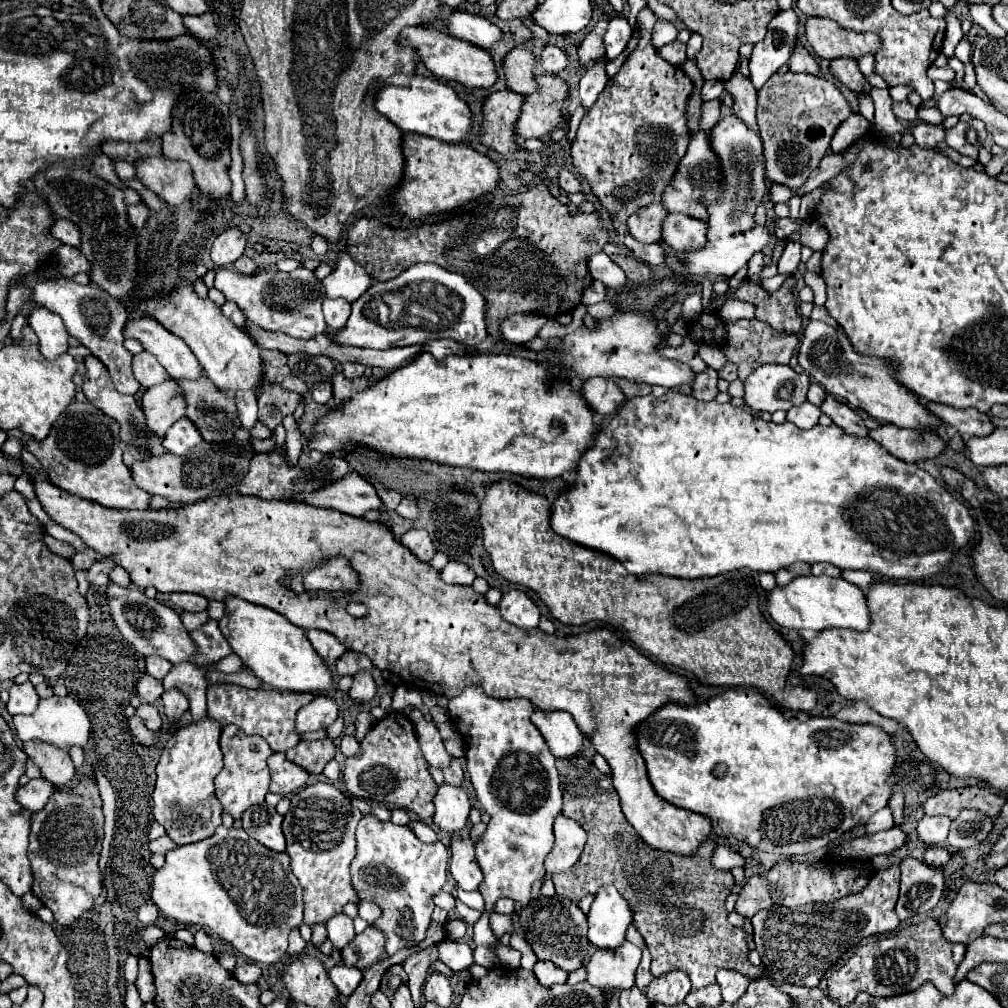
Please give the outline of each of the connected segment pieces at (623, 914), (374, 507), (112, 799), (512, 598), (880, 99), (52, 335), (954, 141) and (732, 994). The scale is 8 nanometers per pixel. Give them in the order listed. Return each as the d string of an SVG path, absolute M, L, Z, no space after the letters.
M606 885L596 893L588 925L588 939L600 949L616 949L626 941L626 931L632 925L632 909L618 895L616 887Z
M356 471L348 477L308 495L296 495L294 501L304 501L314 507L328 507L348 515L364 515L366 511L380 511L384 507L376 489Z
M96 771L95 779L103 804L104 813L104 841L102 842L102 851L100 852L100 869L102 871L102 878L105 878L105 869L109 859L109 851L113 841L113 835L116 831L116 796L114 789L108 781L108 778L102 771Z
M512 589L512 591L504 593L502 601L498 603L498 609L500 609L502 617L512 625L534 629L540 623L540 609L524 591Z
M872 89L870 93L874 105L876 105L876 115L874 115L874 129L880 135L892 135L896 131L902 131L904 125L900 121L896 121L894 113L892 113L892 97L888 95L888 89Z
M40 307L30 313L28 323L34 329L34 333L38 335L38 345L46 359L58 359L58 355L64 355L68 351L70 335L68 335L60 315Z
M960 121L952 129L946 129L946 143L952 149L956 149L958 153L968 155L972 159L978 159L978 147L980 147L980 143L978 141L970 141L968 139L968 131L970 131L970 125Z
M720 969L716 981L722 987L722 997L726 1003L734 1003L736 999L740 999L740 995L744 995L750 983L746 975L740 975L740 971L732 971L732 969Z

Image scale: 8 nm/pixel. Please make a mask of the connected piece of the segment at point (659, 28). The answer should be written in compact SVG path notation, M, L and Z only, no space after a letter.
M660 19L660 21L654 25L654 31L652 31L652 45L654 45L656 49L660 49L660 47L664 47L666 43L672 43L672 41L676 39L676 35L678 35L676 25Z

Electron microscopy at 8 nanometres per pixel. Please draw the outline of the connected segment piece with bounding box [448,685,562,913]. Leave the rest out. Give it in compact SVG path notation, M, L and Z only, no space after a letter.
M478 685L466 687L458 697L450 699L448 717L458 727L460 735L464 737L466 747L466 761L470 781L476 789L476 797L484 811L490 815L490 823L482 839L476 843L476 859L484 873L484 883L480 885L480 893L484 895L486 909L492 913L494 903L500 897L510 897L520 905L530 903L532 885L544 879L544 859L548 851L552 851L554 843L554 819L562 813L562 789L556 771L556 759L550 753L544 737L540 735L538 727L530 723L534 707L528 699L496 699L486 695Z

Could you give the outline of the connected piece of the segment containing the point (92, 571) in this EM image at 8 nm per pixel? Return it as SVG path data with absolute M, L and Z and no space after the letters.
M102 557L102 561L94 563L90 569L88 569L88 581L92 585L108 585L110 583L110 571L118 567L116 561L112 557Z

